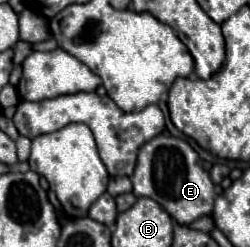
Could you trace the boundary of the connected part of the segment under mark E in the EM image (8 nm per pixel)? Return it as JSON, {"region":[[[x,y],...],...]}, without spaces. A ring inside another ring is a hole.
{"region":[[[156,135],[148,143],[144,143],[138,151],[138,163],[130,179],[136,197],[154,199],[180,225],[188,225],[212,213],[216,197],[214,183],[210,181],[210,175],[200,167],[196,151],[184,139],[172,135]]]}

